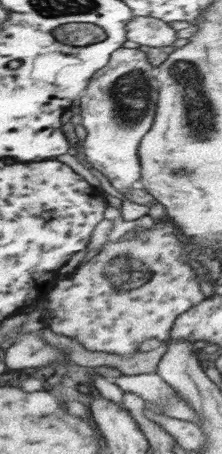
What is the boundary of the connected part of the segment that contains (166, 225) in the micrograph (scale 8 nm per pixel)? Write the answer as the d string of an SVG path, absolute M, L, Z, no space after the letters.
M169 219L139 227L133 238L106 241L100 252L89 255L74 274L55 280L52 290L47 294L45 314L42 315L48 329L68 338L76 338L92 352L108 352L113 357L134 354L143 342L151 338L168 342L171 338L170 329L180 314L206 298L200 289L198 272L180 259L188 254L189 246L184 246L174 230L176 228Z

